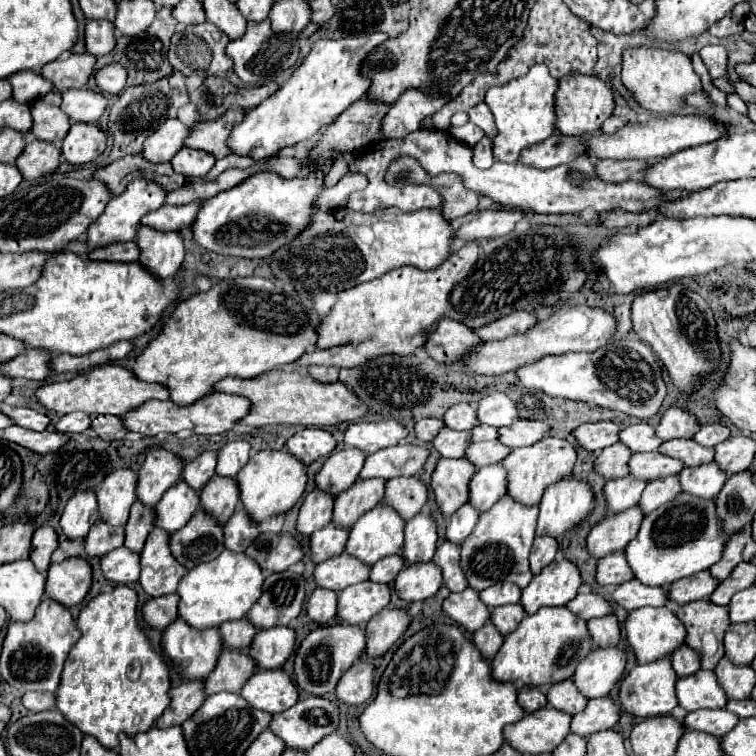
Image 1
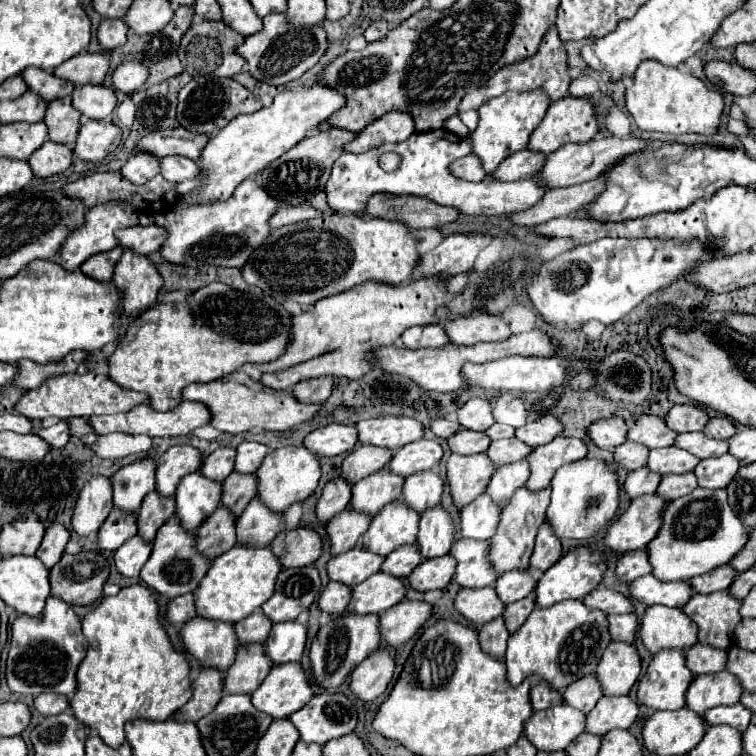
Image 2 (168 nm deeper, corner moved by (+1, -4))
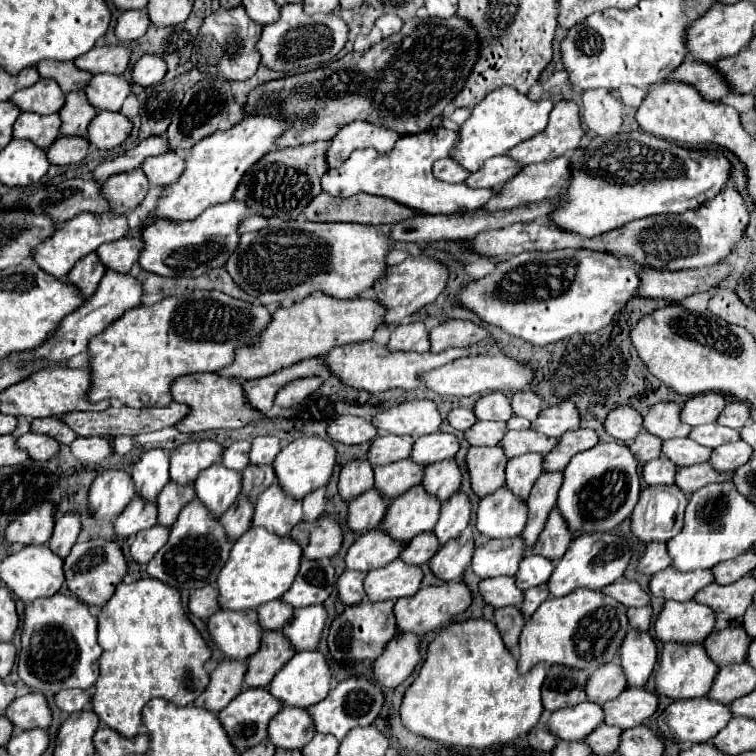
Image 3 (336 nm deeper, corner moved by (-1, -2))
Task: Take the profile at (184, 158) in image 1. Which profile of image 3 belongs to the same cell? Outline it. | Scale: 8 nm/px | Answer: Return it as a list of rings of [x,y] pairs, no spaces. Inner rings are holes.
[[[165,152],[159,156],[147,158],[139,168],[143,170],[143,174],[153,186],[167,186],[175,182],[175,178],[179,178],[179,174],[183,172],[183,158],[179,154]]]

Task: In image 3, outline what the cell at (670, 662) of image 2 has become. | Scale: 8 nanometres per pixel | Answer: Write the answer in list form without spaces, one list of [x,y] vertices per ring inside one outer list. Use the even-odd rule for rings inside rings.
[[[665,644],[659,660],[659,670],[655,676],[657,682],[657,692],[661,696],[669,696],[673,700],[683,700],[683,698],[699,698],[709,692],[713,686],[713,680],[719,672],[719,666],[711,662],[707,650],[703,644]]]

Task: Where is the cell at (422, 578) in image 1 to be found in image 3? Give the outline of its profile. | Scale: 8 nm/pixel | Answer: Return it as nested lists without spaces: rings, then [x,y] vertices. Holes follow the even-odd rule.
[[[451,538],[447,546],[441,546],[441,550],[431,558],[429,568],[433,570],[435,576],[439,576],[445,582],[457,580],[471,564],[473,550],[475,550],[473,540],[461,542],[459,538]]]

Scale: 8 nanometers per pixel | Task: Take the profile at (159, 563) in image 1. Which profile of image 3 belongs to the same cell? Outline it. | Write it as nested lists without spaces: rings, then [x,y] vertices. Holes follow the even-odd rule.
[[[195,498],[181,510],[175,526],[171,526],[169,542],[147,564],[147,574],[177,590],[199,590],[209,584],[209,578],[215,586],[231,548],[233,542],[227,538],[225,528],[219,524],[219,518],[213,516],[207,506]]]

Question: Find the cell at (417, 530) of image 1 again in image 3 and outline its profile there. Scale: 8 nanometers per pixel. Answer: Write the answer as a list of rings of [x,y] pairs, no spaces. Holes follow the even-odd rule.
[[[459,490],[449,500],[443,502],[441,518],[433,528],[433,532],[437,534],[439,542],[445,544],[447,540],[459,536],[469,526],[469,522],[471,522],[471,502],[469,496],[463,490]]]

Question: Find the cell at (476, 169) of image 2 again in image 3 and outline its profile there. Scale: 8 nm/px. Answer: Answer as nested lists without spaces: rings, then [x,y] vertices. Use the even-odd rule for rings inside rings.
[[[443,158],[443,160],[435,162],[435,166],[433,166],[433,176],[441,182],[453,182],[453,184],[465,182],[467,174],[469,174],[467,170],[463,170],[459,164],[451,162],[449,158]]]

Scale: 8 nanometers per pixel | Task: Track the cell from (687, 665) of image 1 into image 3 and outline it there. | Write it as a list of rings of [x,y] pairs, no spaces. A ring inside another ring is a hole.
[[[743,626],[735,628],[725,628],[717,630],[707,636],[703,642],[711,660],[717,662],[719,666],[725,664],[735,664],[735,662],[745,662],[747,660],[747,650],[751,644],[749,634],[745,634]]]

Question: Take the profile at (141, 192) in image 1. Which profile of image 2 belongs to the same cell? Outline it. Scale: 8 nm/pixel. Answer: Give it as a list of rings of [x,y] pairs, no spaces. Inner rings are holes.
[[[121,200],[121,202],[111,202],[111,204],[101,204],[97,208],[91,208],[87,212],[87,220],[81,228],[77,228],[77,232],[73,232],[73,236],[69,236],[69,240],[65,240],[65,248],[61,248],[61,266],[69,268],[69,270],[77,270],[89,256],[99,254],[99,252],[109,252],[115,246],[119,246],[119,240],[115,236],[115,230],[121,228],[129,228],[129,226],[137,226],[139,224],[139,214],[137,210],[131,206],[131,202]]]

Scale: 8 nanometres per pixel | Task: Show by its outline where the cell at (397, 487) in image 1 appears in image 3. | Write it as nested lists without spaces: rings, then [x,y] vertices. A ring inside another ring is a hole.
[[[441,460],[435,464],[429,464],[425,468],[425,478],[423,486],[427,486],[427,492],[437,494],[441,502],[445,502],[455,490],[461,488],[461,468],[457,466],[455,460]]]

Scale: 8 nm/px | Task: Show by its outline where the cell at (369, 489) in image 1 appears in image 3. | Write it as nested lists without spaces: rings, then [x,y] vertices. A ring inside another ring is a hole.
[[[411,458],[399,460],[385,466],[375,466],[375,488],[383,492],[385,498],[397,498],[407,492],[411,486],[423,482],[423,464],[413,462]]]

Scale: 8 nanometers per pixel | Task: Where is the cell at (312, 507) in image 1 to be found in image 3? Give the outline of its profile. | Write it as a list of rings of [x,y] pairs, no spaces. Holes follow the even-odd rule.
[[[357,458],[343,466],[339,474],[339,494],[343,498],[359,496],[373,488],[373,466],[367,458]]]

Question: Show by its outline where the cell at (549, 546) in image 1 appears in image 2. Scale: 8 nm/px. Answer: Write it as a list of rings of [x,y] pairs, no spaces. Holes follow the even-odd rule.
[[[543,522],[539,526],[537,538],[535,538],[535,550],[531,556],[531,570],[545,572],[559,558],[561,558],[561,542],[557,540],[557,536],[553,536],[553,530],[549,528],[549,524]]]

